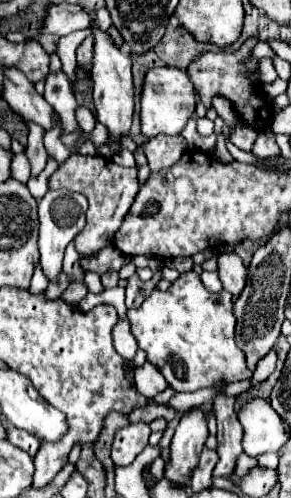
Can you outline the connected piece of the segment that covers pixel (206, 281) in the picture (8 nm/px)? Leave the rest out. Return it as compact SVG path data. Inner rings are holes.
M203 271L200 278L203 285L208 291L215 293L222 290L222 283L219 280L217 271L216 272Z

